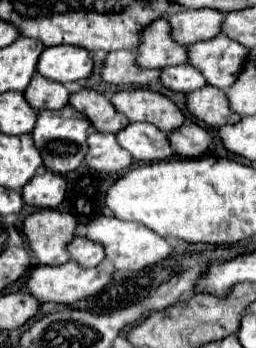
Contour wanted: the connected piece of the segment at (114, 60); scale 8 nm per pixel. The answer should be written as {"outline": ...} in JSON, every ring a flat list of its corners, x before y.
{"outline":[[118,50,108,52,104,66,102,66,102,82,108,84,136,84,146,86,150,82,156,82,160,76,160,70,144,70,144,68,132,68,132,56,136,56,134,50]]}

